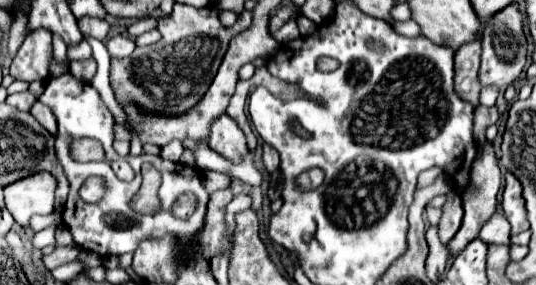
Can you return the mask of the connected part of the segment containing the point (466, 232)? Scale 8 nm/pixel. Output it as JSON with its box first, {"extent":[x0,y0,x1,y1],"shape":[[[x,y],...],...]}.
{"extent":[447,184,501,256],"shape":[[[471,184],[471,188],[461,192],[463,200],[463,222],[459,232],[453,236],[453,240],[447,244],[449,252],[457,256],[473,238],[477,238],[477,230],[481,228],[481,222],[489,218],[497,206],[497,192],[501,184]]]}

